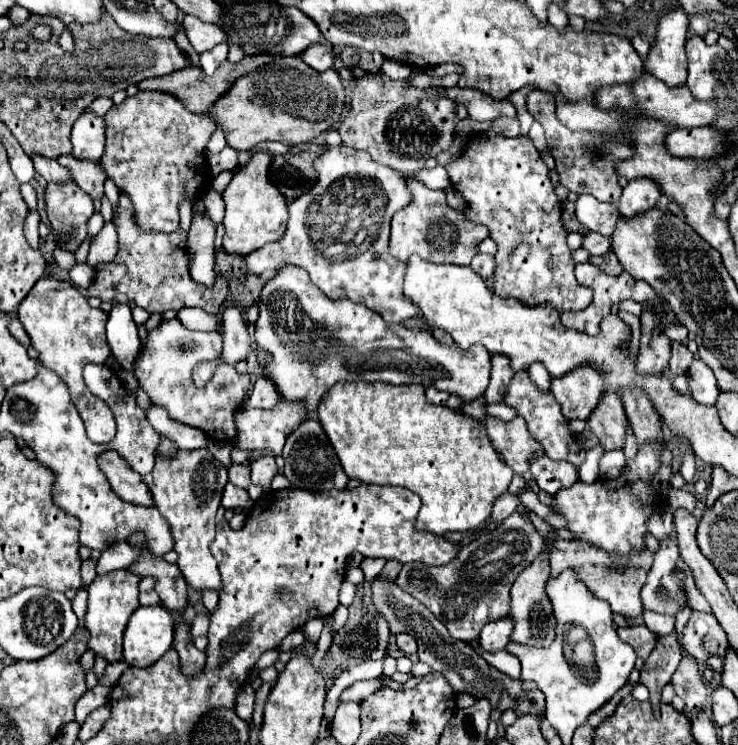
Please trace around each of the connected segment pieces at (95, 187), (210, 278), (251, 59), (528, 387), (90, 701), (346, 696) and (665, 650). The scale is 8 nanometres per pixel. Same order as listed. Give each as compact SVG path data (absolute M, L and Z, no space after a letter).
M60 156L58 162L74 172L76 184L92 198L100 198L104 194L106 174L102 172L102 166L96 160L78 160L74 156Z
M204 212L192 216L192 226L188 232L188 252L190 252L190 274L196 282L212 286L214 284L214 234L216 226Z
M256 54L256 56L244 56L244 60L240 60L238 64L230 64L230 62L222 62L220 68L216 70L214 76L206 78L204 82L200 82L200 74L202 70L200 68L194 68L194 66L186 66L178 72L172 72L172 74L166 74L166 76L158 76L158 78L146 78L138 84L140 90L162 90L162 92L170 92L174 96L178 96L188 110L192 112L198 112L198 114L208 114L210 112L210 106L214 106L214 100L220 100L224 94L226 94L226 88L230 88L230 84L234 84L234 80L238 80L238 76L246 76L250 74L252 70L260 68L260 66L266 66L270 64L270 60L274 60L272 54Z
M518 372L518 374L514 374L514 378L510 382L510 388L508 388L506 396L504 396L504 404L518 410L518 414L526 420L532 438L538 440L544 446L546 456L550 456L552 460L566 460L568 442L574 440L574 432L568 428L568 418L562 416L560 406L558 406L558 402L554 400L554 396L550 392L540 392L528 380L526 372Z
M100 684L94 686L90 692L86 692L86 694L78 700L78 704L76 704L76 722L82 724L82 722L86 720L86 716L88 716L94 708L106 704L108 694L110 694L110 686L100 686Z
M382 680L357 681L343 691L339 703L347 701L361 702L369 695L374 694L376 690L382 690L382 688L384 688Z
M676 632L658 638L658 644L654 648L656 650L648 656L640 670L640 684L644 684L650 690L654 704L658 704L664 684L670 682L676 664L682 658L682 648L676 638Z

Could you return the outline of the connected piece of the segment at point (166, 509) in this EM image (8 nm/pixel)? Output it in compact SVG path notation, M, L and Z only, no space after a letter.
M208 448L178 450L172 458L158 454L154 470L144 476L144 482L150 486L156 508L170 522L172 536L176 540L174 550L178 552L176 564L186 582L198 592L204 588L220 590L220 572L208 546L214 540L214 516L228 482L228 470L210 454Z

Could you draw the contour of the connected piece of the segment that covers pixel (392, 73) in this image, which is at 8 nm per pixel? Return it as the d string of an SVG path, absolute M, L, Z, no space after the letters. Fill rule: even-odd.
M386 60L384 66L382 66L382 72L392 78L392 80L398 80L402 78L402 64L400 62L394 62L394 60Z

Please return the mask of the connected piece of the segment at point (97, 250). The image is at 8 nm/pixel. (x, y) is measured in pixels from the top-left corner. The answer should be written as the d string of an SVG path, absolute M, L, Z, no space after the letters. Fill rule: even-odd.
M106 222L104 228L98 232L98 236L90 244L90 254L88 254L88 264L96 266L98 262L110 262L114 260L118 252L116 244L116 228L112 222Z

